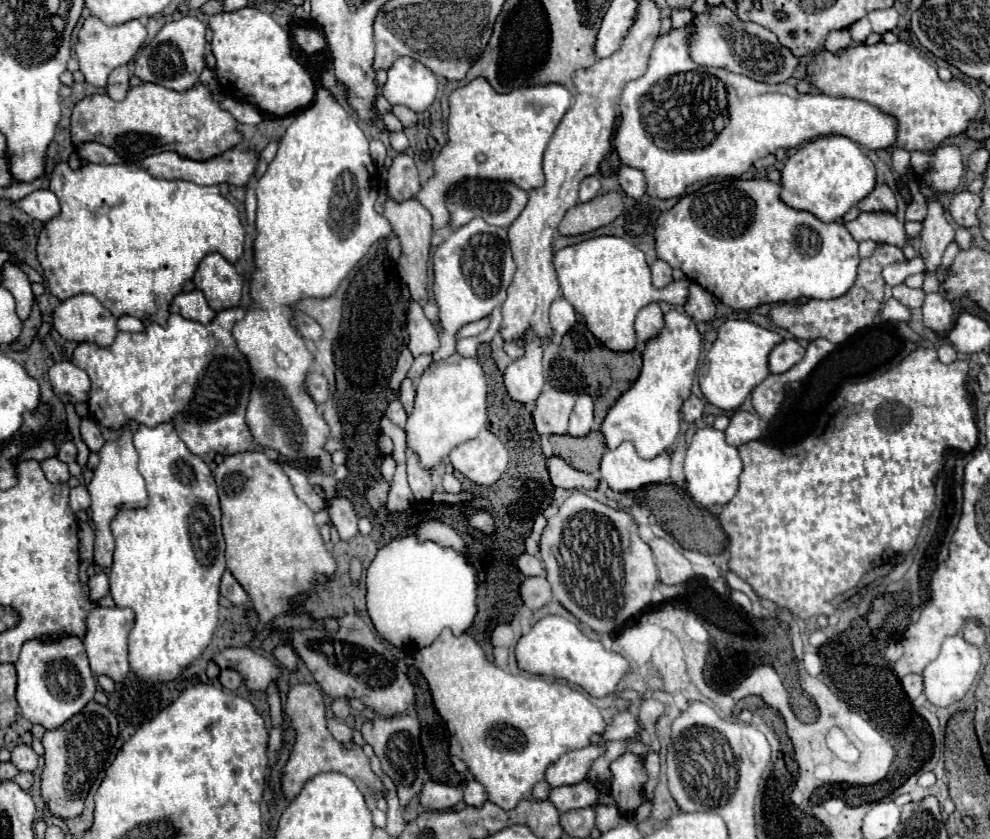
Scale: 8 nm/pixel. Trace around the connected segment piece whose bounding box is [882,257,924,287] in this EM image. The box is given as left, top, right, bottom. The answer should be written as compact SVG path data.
M920 257L890 263L890 265L886 265L884 271L882 271L884 281L886 281L888 285L892 285L892 287L904 283L904 279L910 277L910 275L914 275L914 273L924 273L924 263L922 263Z

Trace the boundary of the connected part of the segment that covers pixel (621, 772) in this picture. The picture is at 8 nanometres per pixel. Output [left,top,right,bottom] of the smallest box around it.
[612,753,646,815]

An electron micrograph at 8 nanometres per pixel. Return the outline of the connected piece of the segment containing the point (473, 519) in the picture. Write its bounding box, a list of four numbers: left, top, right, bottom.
[470,511,494,533]

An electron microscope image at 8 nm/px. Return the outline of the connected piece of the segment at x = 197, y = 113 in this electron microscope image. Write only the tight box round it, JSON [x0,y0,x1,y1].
[72,83,242,163]

